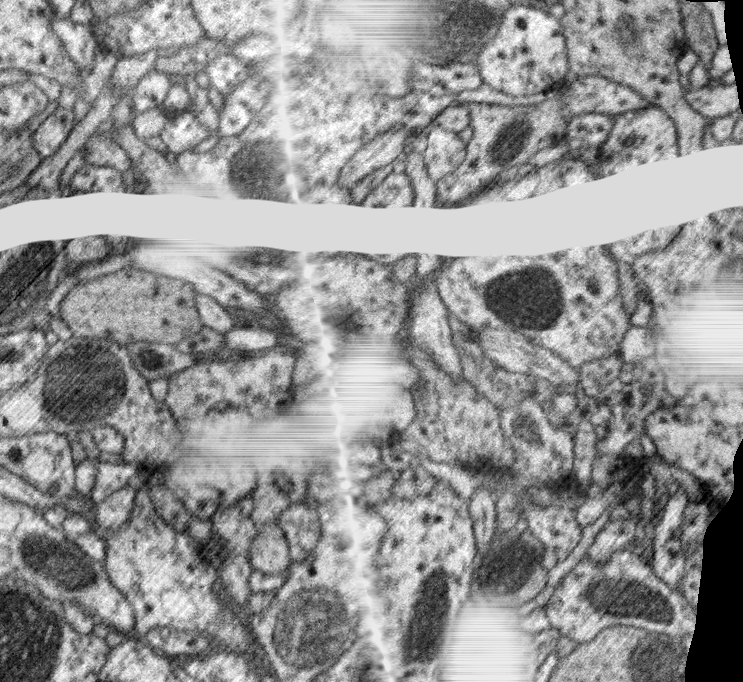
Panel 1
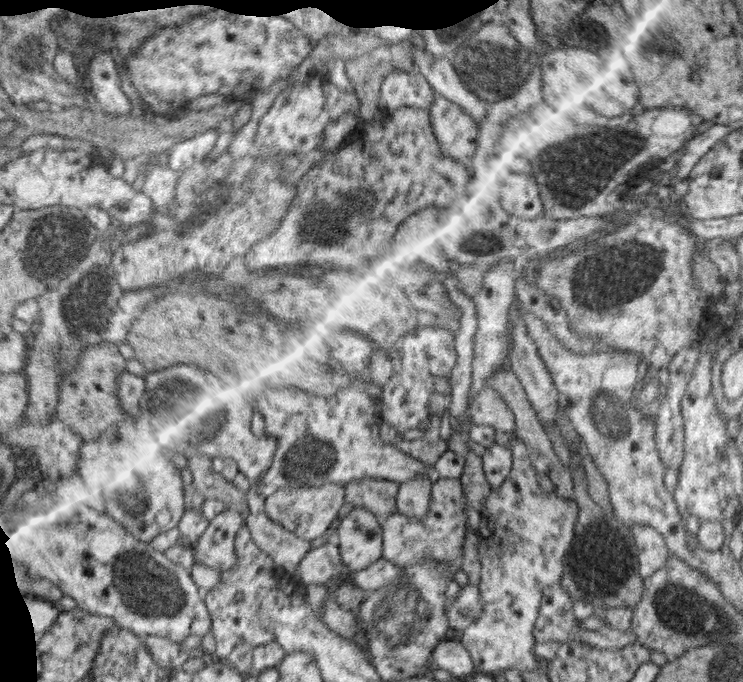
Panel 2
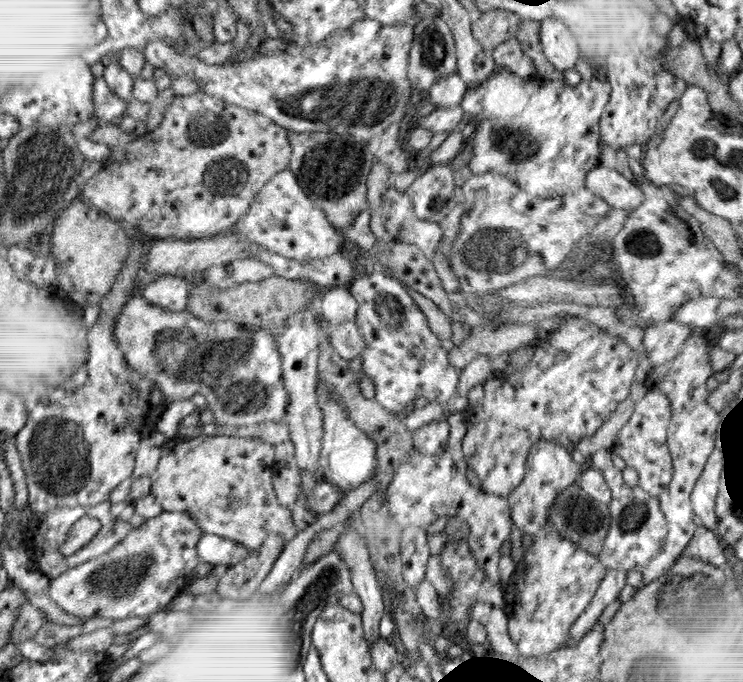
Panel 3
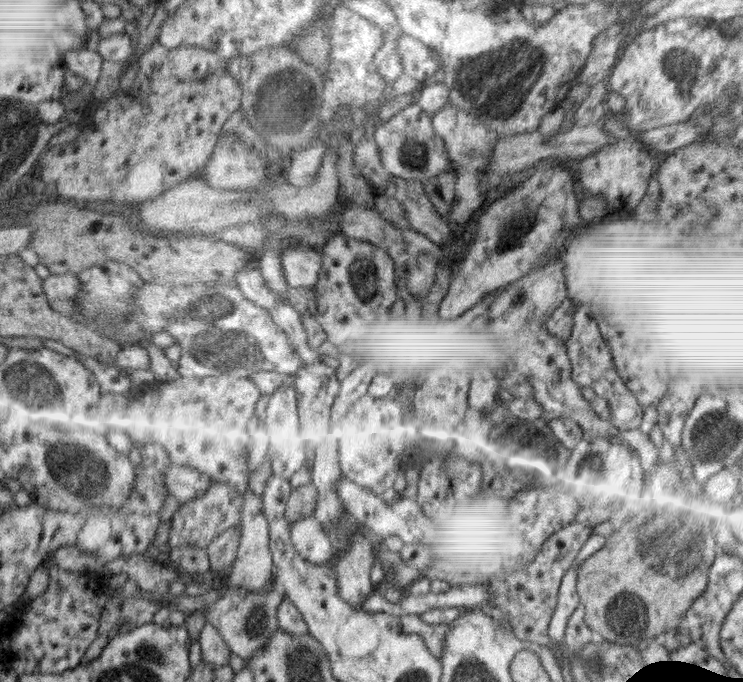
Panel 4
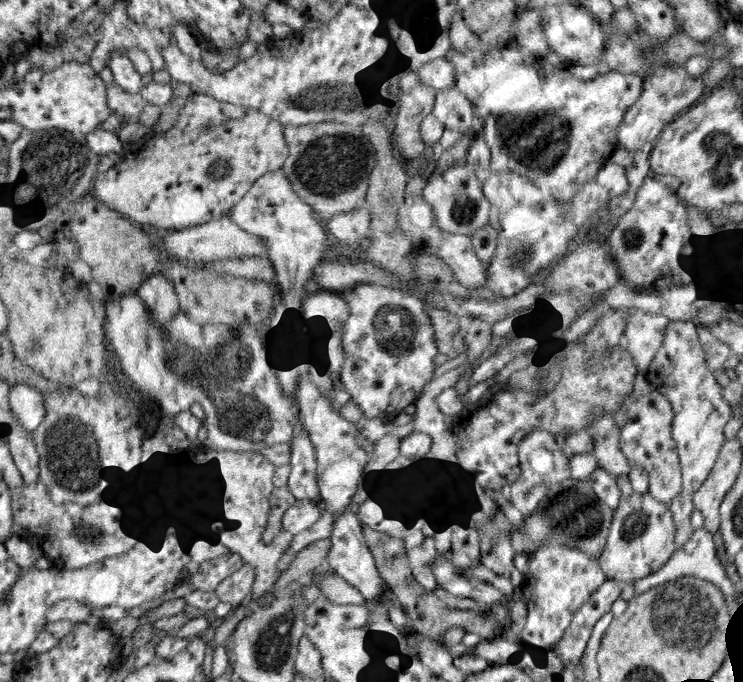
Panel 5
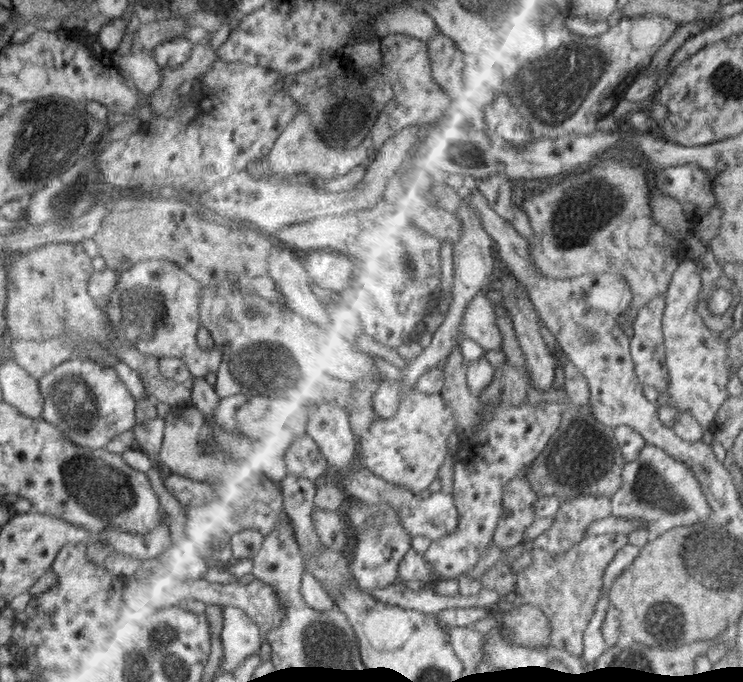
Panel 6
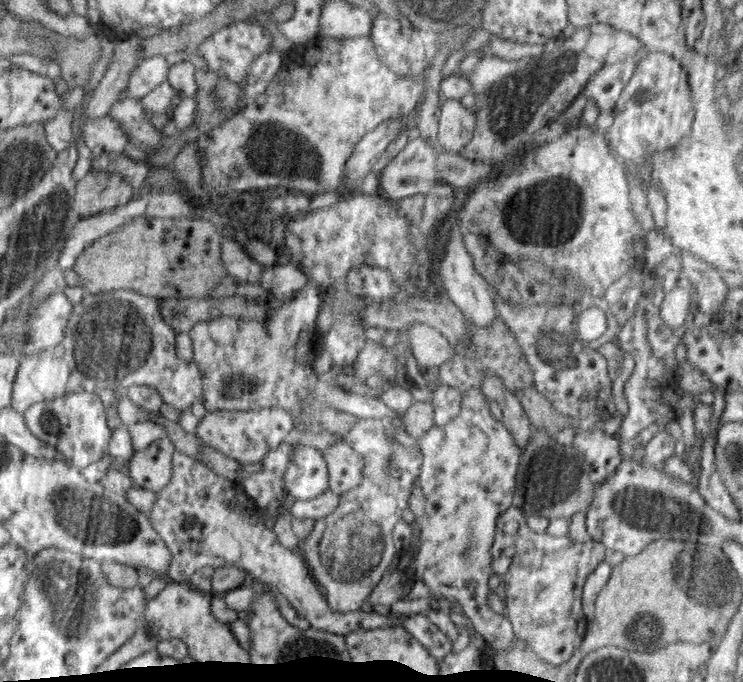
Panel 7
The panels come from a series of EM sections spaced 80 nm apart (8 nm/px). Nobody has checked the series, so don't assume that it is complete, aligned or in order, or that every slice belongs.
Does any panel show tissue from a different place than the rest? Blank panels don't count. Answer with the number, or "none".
none

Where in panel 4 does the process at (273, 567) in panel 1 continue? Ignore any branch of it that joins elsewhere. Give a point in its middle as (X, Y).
(282, 418)

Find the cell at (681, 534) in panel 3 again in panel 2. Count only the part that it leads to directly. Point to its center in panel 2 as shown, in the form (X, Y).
(712, 479)

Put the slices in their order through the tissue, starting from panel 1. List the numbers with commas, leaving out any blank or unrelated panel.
1, 7, 2, 6, 4, 5, 3

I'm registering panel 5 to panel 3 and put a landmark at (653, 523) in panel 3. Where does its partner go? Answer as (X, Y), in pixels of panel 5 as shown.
(655, 527)

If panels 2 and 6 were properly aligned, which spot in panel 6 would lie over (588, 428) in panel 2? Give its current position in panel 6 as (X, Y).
(570, 345)

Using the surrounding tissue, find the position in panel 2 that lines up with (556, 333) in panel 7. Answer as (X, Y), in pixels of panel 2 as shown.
(611, 398)

